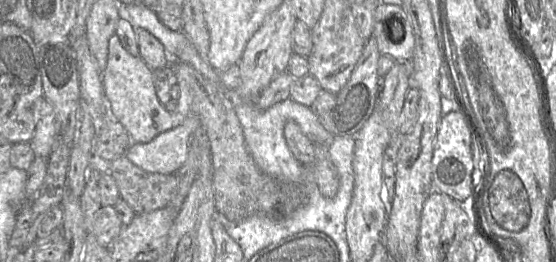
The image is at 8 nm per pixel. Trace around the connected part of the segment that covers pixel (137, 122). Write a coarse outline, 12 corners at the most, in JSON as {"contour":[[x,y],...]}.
{"contour":[[115,34],[102,84],[111,115],[133,143],[178,127],[192,94],[177,110],[156,95],[152,70]]}

